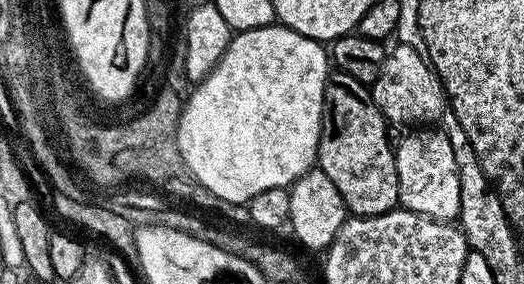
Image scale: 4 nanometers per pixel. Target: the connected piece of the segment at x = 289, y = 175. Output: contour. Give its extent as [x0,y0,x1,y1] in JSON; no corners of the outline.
[175,24,331,204]

